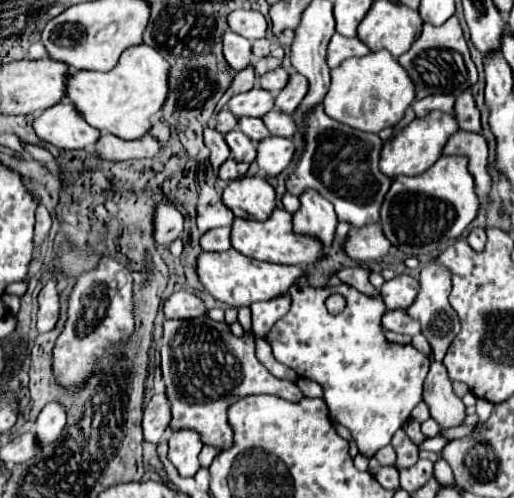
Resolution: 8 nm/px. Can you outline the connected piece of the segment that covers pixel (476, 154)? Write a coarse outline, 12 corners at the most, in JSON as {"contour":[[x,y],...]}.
{"contour":[[456,131],[444,155],[470,159],[476,193],[490,201],[488,143],[478,133]]}

